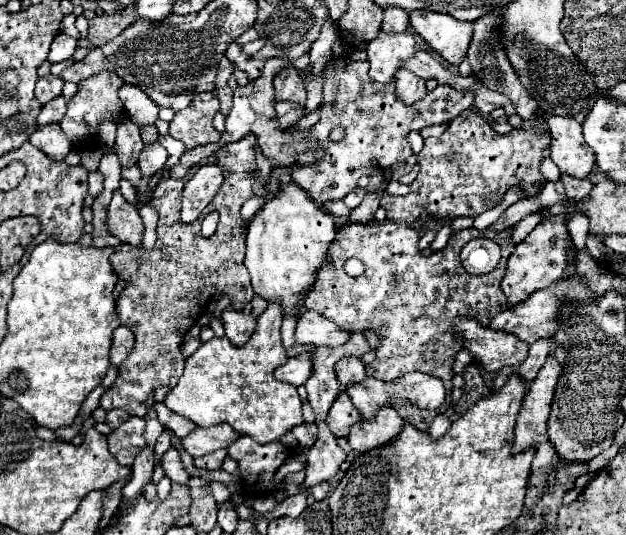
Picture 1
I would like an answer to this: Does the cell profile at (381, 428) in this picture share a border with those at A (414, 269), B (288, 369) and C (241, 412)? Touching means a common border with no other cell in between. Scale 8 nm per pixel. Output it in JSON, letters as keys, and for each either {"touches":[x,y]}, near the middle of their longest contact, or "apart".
{"A":{"touches":[399,414]},"B":"apart","C":"apart"}

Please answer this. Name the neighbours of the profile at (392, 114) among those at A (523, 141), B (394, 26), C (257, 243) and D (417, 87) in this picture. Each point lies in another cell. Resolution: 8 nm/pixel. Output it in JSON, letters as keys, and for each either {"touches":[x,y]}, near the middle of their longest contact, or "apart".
{"A":{"touches":[460,112]},"B":"apart","C":{"touches":[308,194]},"D":{"touches":[402,101]}}

